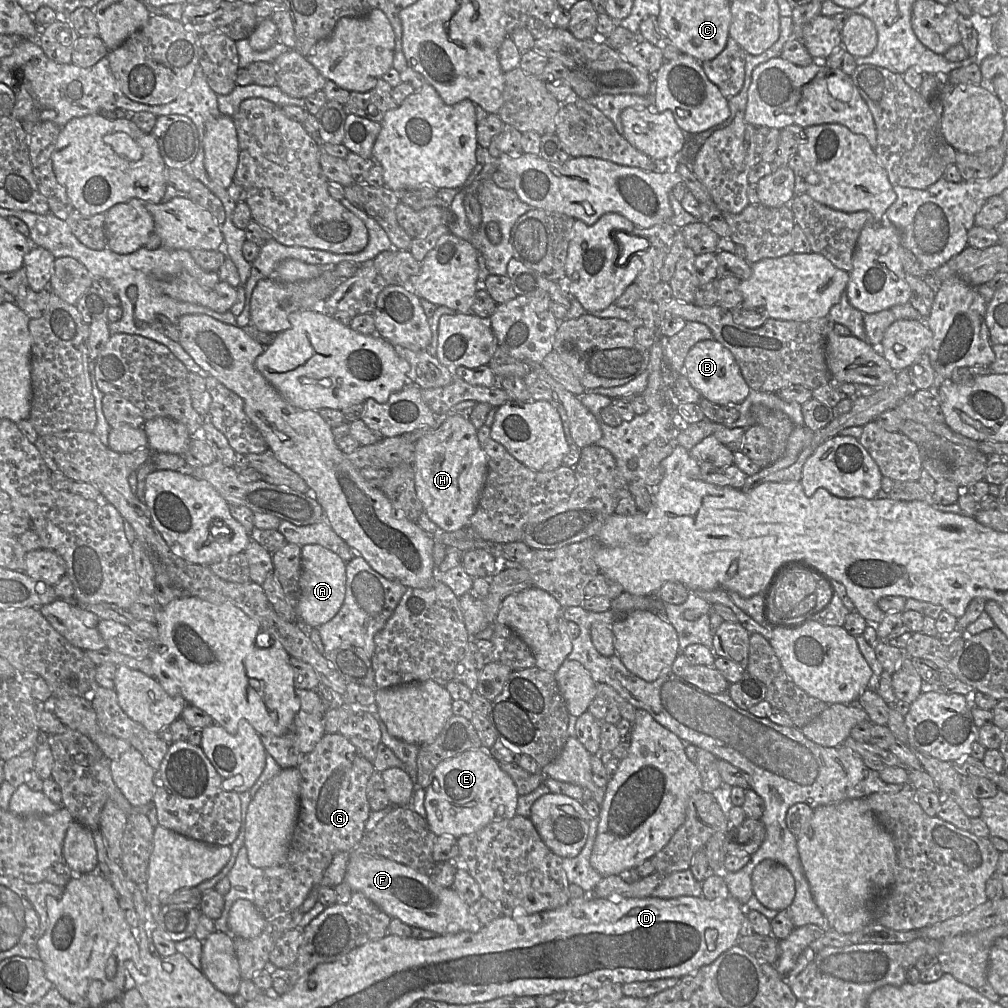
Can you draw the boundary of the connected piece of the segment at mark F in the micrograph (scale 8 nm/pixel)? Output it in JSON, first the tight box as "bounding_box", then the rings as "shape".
{"bounding_box":[344,855,483,935],"shape":[[[361,855],[349,858],[344,881],[352,892],[363,893],[391,918],[398,918],[410,927],[432,930],[438,935],[478,932],[483,927],[472,907],[453,887],[441,887],[426,873],[385,857]]]}

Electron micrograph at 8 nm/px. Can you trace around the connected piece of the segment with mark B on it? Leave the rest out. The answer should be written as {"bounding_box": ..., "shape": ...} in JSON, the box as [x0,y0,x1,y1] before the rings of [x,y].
{"bounding_box":[683,339,751,405],"shape":[[[715,339],[699,341],[690,349],[683,374],[702,397],[718,405],[740,405],[751,391],[733,354]]]}

